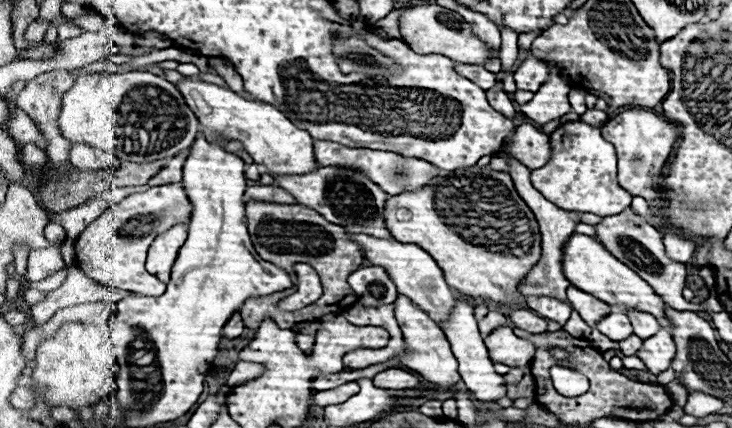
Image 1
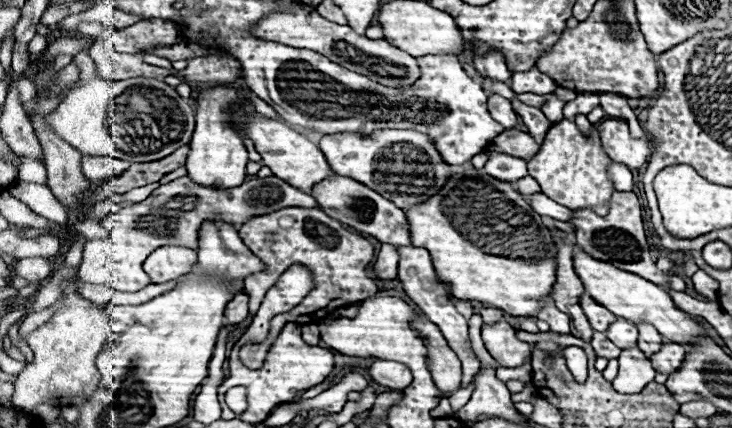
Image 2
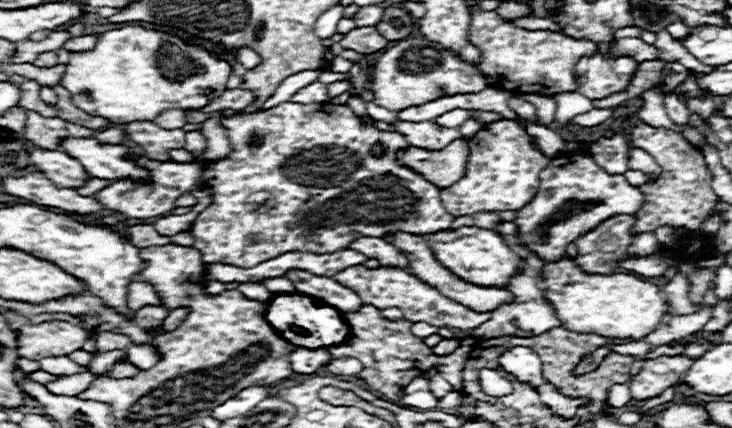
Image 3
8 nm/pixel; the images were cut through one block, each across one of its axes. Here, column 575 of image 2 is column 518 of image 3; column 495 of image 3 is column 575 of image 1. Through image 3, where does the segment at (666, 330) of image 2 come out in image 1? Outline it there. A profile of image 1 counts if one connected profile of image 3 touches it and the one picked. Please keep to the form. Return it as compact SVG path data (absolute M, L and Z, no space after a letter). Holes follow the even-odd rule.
M574 232L562 248L562 270L566 280L572 282L572 286L586 290L592 296L598 296L600 300L606 300L606 304L612 306L642 308L642 312L650 312L660 322L660 326L668 328L670 322L662 316L662 308L664 308L662 298L656 296L654 290L636 272L632 272L630 268L626 268L626 264L614 258L596 238Z

